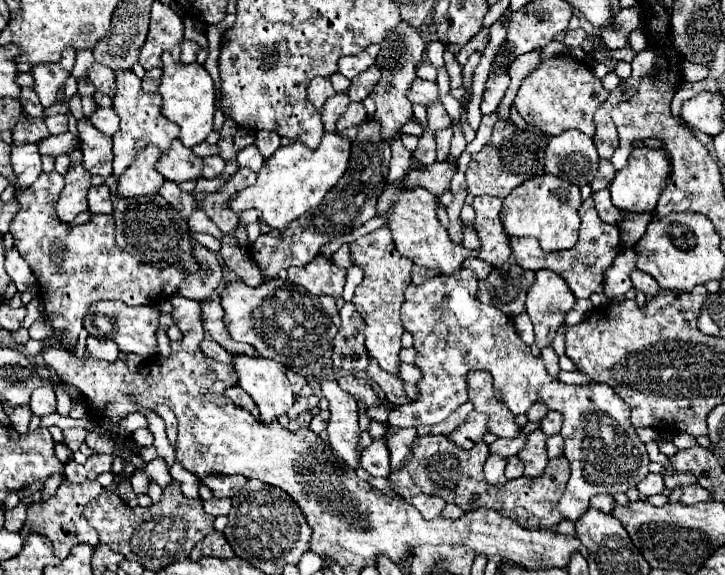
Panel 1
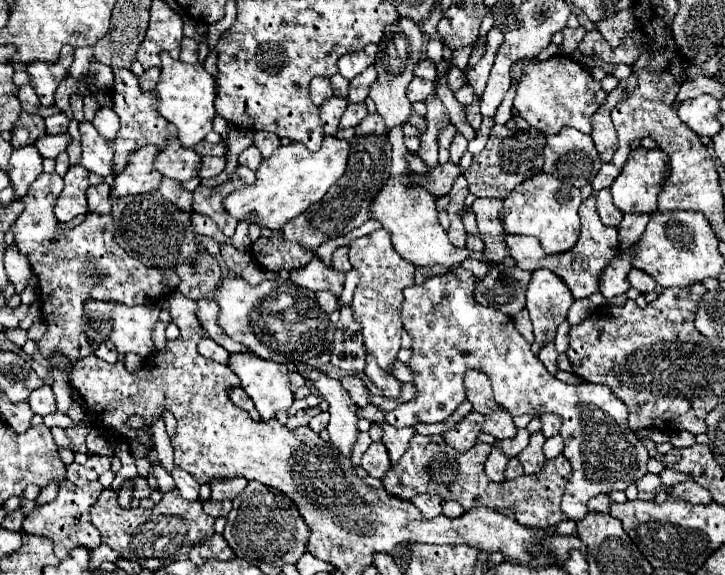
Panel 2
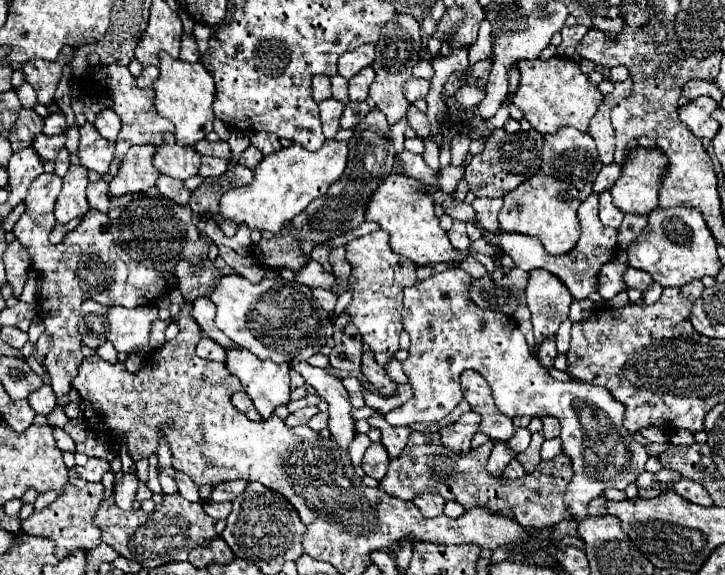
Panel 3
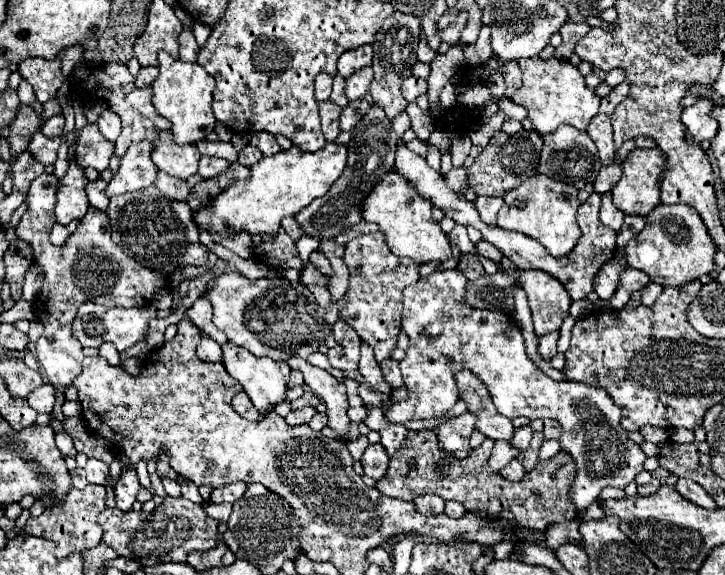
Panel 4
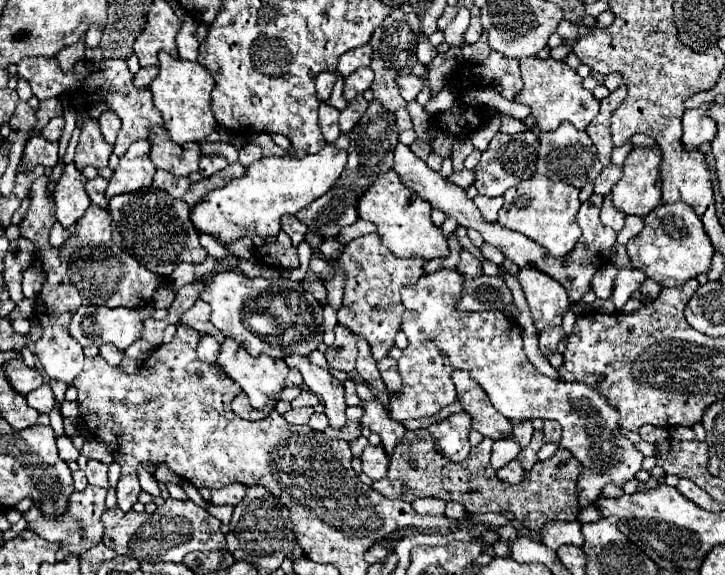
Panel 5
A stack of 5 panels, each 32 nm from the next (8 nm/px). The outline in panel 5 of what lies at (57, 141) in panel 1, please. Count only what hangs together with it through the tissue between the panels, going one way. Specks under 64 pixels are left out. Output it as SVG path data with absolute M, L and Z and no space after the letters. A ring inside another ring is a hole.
M34 136L26 142L24 154L20 160L20 172L30 172L36 166L54 168L58 162L58 144L48 144L42 136Z

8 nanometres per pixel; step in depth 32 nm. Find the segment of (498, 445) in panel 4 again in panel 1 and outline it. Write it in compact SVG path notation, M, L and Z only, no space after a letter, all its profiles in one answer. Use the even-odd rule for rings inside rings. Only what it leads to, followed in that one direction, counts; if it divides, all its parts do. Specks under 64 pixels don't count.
M490 454L488 460L486 460L486 464L484 464L484 476L486 476L488 484L502 486L506 482L504 468L506 468L506 458L502 458L498 454Z

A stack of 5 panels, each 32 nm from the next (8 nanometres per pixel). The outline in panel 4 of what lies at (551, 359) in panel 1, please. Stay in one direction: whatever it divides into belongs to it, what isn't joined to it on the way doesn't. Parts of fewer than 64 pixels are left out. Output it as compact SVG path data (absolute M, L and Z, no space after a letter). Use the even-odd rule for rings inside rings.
M554 330L554 332L548 332L548 334L540 336L538 350L540 350L540 356L544 360L550 360L556 354L556 342L558 342L558 338L560 338L560 330Z

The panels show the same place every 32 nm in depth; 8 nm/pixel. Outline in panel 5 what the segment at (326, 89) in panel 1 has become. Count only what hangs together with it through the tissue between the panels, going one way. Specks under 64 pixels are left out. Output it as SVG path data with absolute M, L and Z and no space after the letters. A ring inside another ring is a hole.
M326 70L326 72L322 72L322 74L316 78L316 92L318 92L318 98L320 98L322 102L330 98L330 92L332 92L332 88L334 88L336 76L338 76L336 70Z

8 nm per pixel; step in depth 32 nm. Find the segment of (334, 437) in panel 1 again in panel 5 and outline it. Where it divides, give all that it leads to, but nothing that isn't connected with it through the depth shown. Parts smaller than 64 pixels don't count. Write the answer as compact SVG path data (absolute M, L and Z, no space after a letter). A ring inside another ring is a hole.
M286 356L284 362L290 368L296 368L302 378L304 384L322 400L322 404L326 406L324 414L330 420L330 426L334 428L342 428L346 424L346 402L344 402L344 386L338 378L334 378L326 368L320 368L316 364L312 364L308 360L308 356Z

